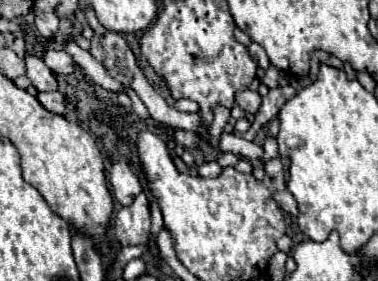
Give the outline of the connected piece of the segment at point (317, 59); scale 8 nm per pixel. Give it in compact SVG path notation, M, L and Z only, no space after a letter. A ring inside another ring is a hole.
M314 50L314 52L310 52L310 78L314 80L314 76L318 74L318 66L320 66L320 62L326 62L326 64L332 64L332 66L344 66L336 56L332 56L332 54L328 54L328 52L322 52L322 50Z

